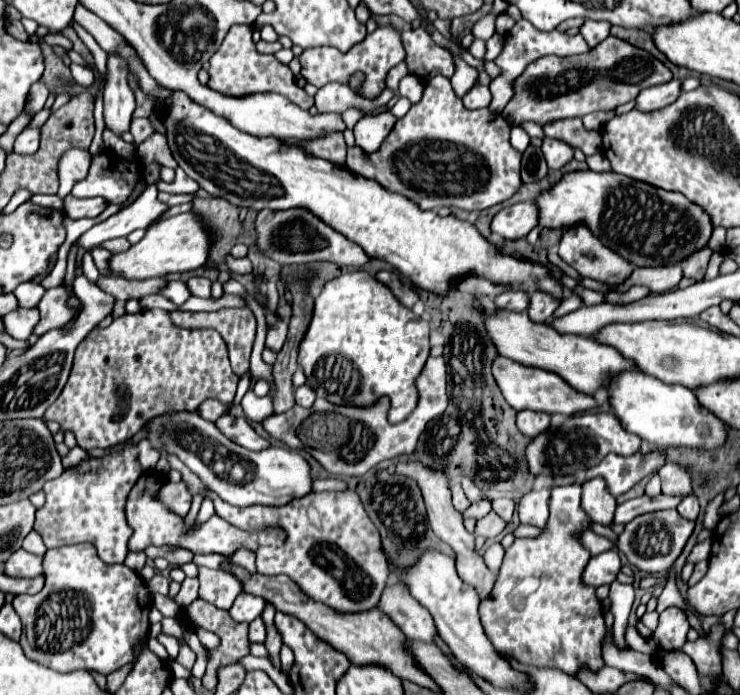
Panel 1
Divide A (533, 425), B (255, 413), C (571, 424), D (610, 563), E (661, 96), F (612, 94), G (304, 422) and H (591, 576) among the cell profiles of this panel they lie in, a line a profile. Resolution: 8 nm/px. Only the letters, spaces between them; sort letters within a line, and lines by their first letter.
A
B
C
D H
E
F
G

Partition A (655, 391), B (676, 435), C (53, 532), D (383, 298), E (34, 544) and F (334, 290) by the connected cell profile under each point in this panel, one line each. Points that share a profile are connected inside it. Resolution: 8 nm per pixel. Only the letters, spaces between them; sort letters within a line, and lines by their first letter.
A B
C
D F
E

